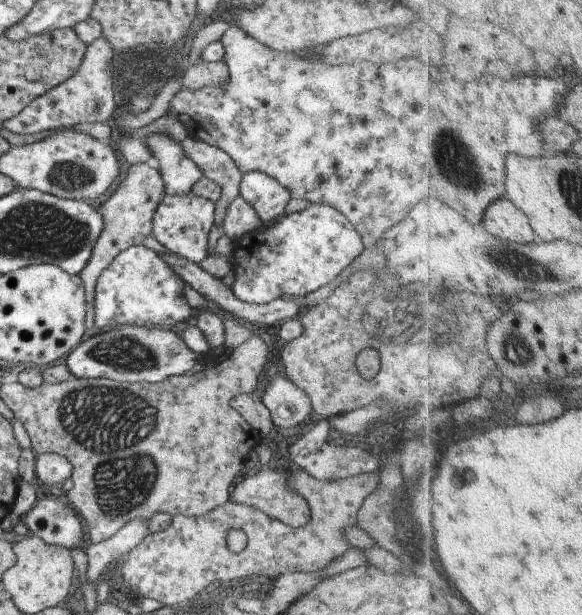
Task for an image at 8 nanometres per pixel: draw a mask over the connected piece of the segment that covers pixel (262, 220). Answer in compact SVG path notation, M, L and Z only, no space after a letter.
M248 171L242 174L238 183L238 195L255 210L259 220L254 230L245 233L255 235L249 241L249 247L241 249L241 239L231 239L230 263L235 275L231 290L238 300L251 304L266 304L283 295L291 295L291 297L307 295L344 270L365 248L360 235L347 218L331 206L312 204L300 212L285 209L290 199L289 192L262 171Z

